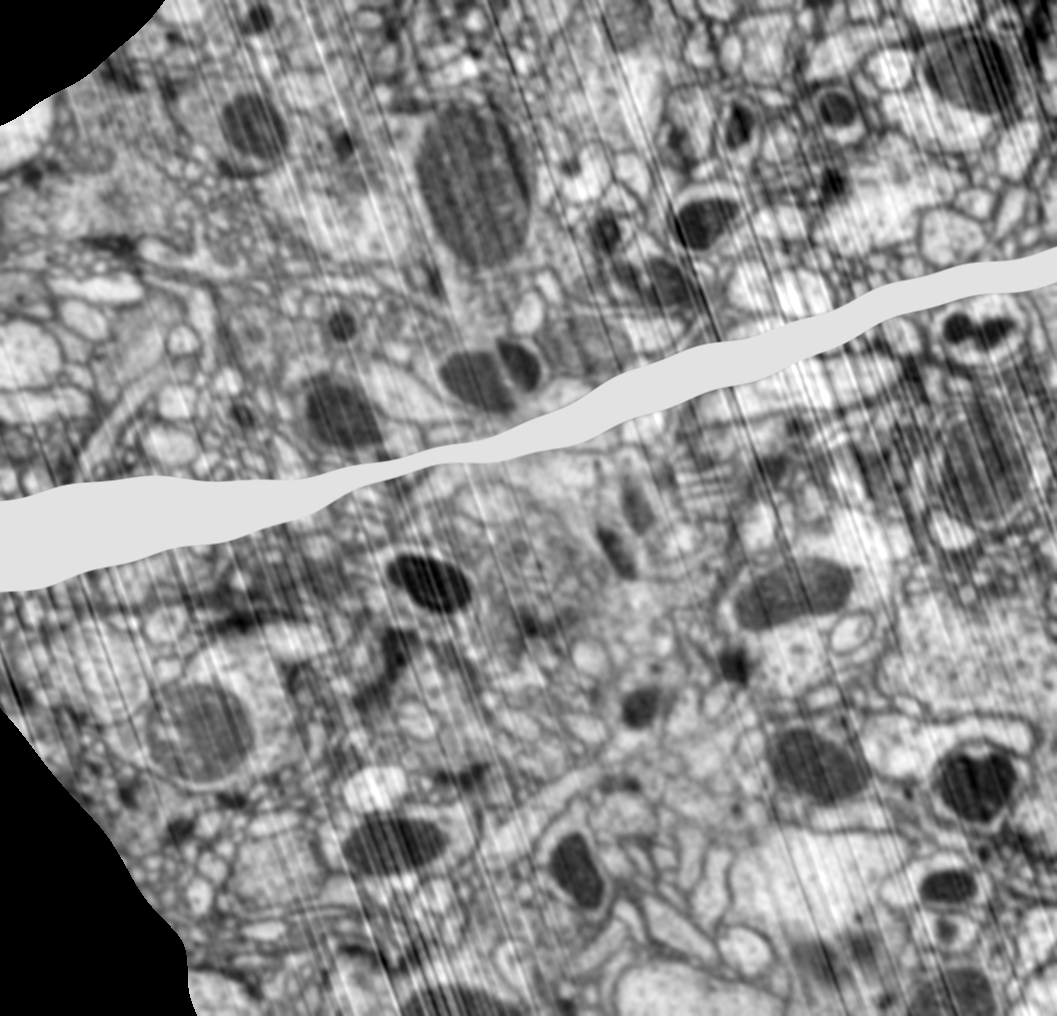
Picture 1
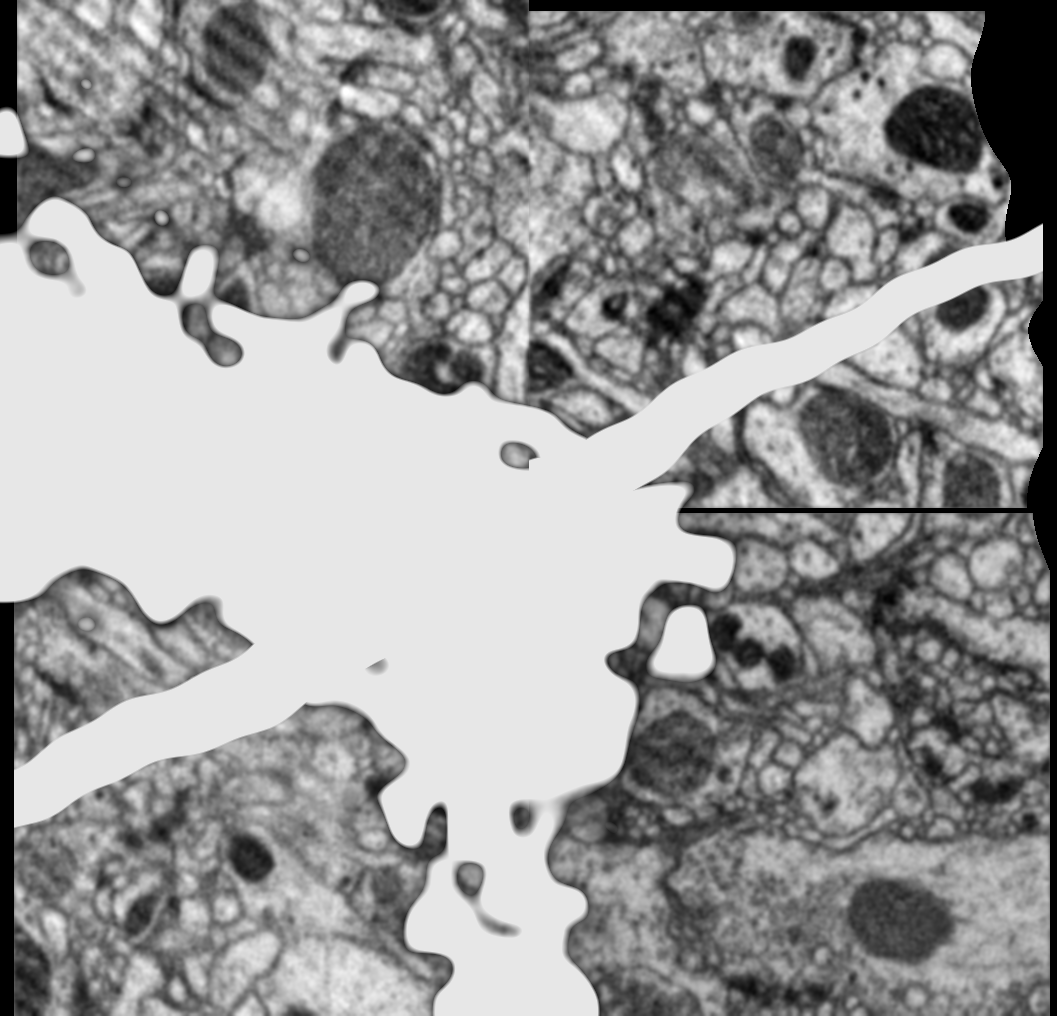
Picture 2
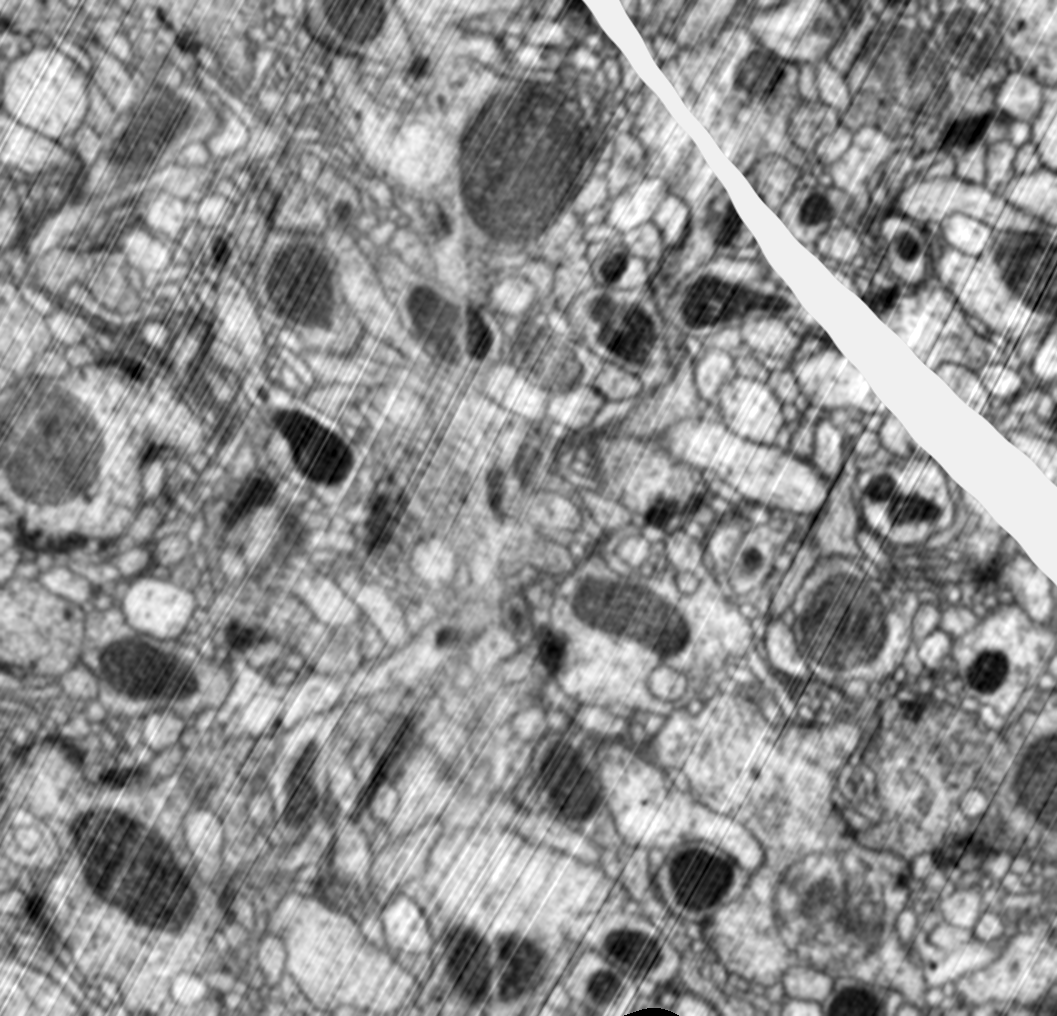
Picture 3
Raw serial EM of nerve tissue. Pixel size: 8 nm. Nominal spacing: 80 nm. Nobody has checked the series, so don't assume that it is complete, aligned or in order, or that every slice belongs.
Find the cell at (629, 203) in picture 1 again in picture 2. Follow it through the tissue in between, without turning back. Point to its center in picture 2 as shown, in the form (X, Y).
(494, 298)

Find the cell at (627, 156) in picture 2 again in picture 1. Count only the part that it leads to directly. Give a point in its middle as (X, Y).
(711, 3)

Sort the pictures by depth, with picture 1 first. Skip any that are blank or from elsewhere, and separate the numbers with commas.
1, 3, 2

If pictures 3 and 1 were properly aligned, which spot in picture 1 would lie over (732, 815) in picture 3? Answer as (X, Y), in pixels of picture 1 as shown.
(974, 710)

